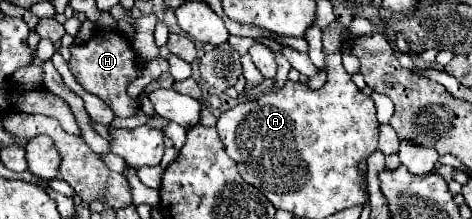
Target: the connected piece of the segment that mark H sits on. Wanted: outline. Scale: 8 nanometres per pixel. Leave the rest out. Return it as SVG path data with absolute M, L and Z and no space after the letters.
M98 32L90 42L86 44L74 44L70 48L72 52L72 60L70 60L70 70L74 74L74 78L78 80L78 84L90 92L96 94L98 98L102 98L116 116L134 116L138 110L138 102L130 100L126 94L126 86L128 82L132 82L134 78L140 76L140 70L136 68L136 52L130 46L130 42L122 36L120 42L120 34L114 32Z

